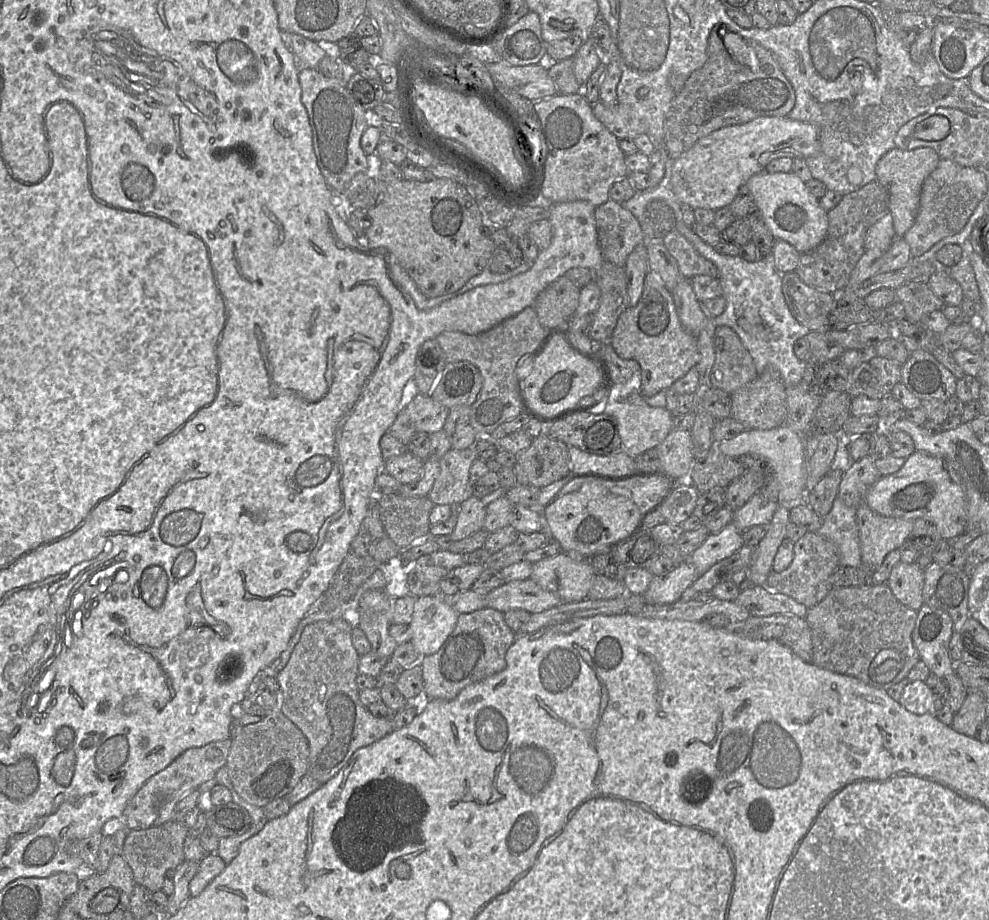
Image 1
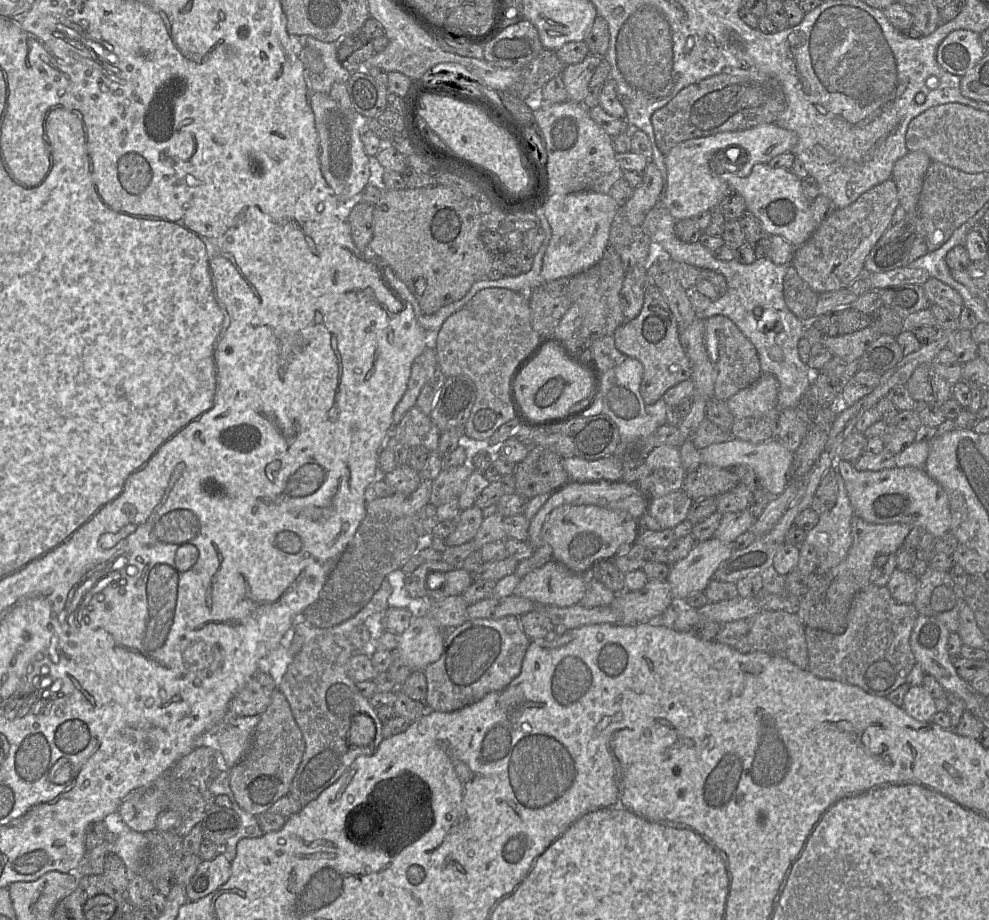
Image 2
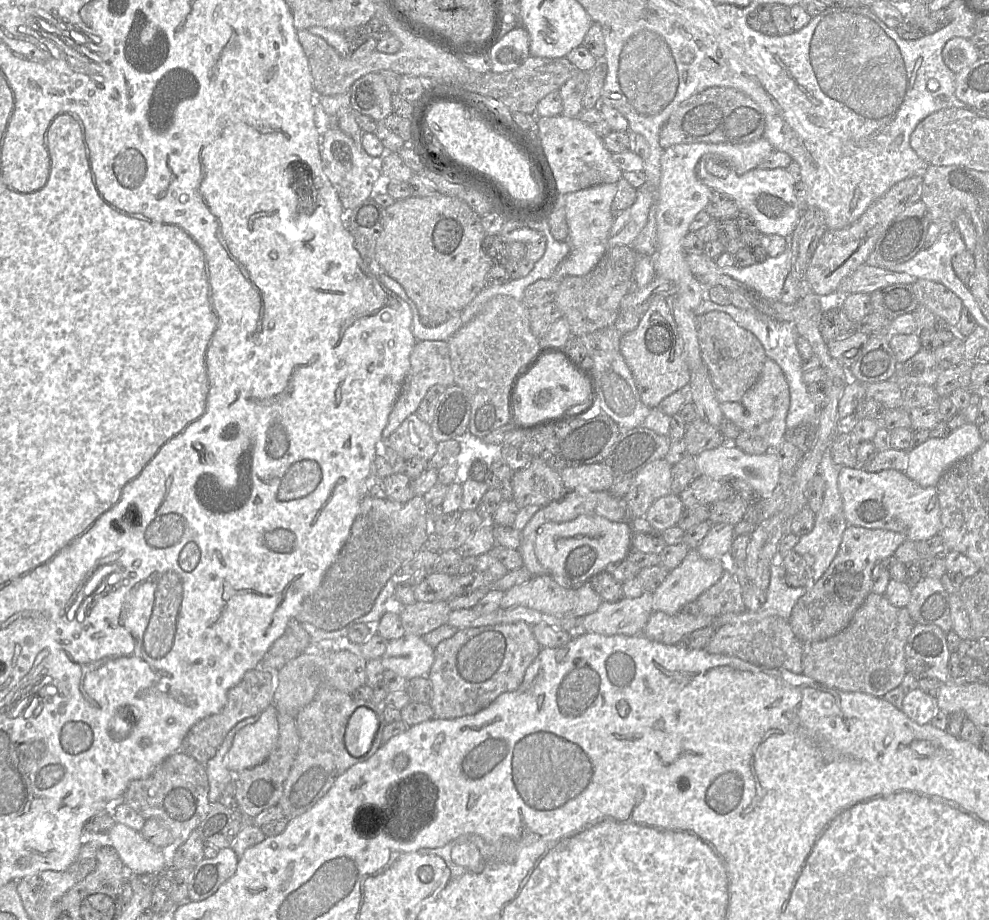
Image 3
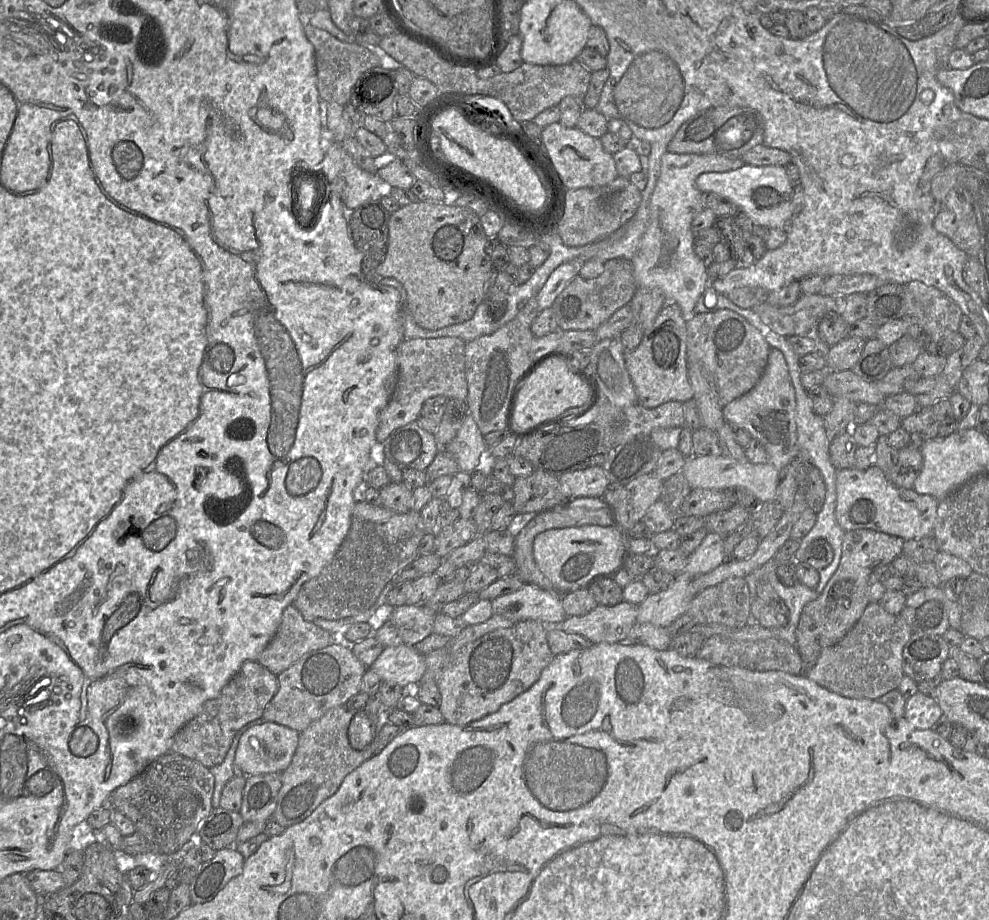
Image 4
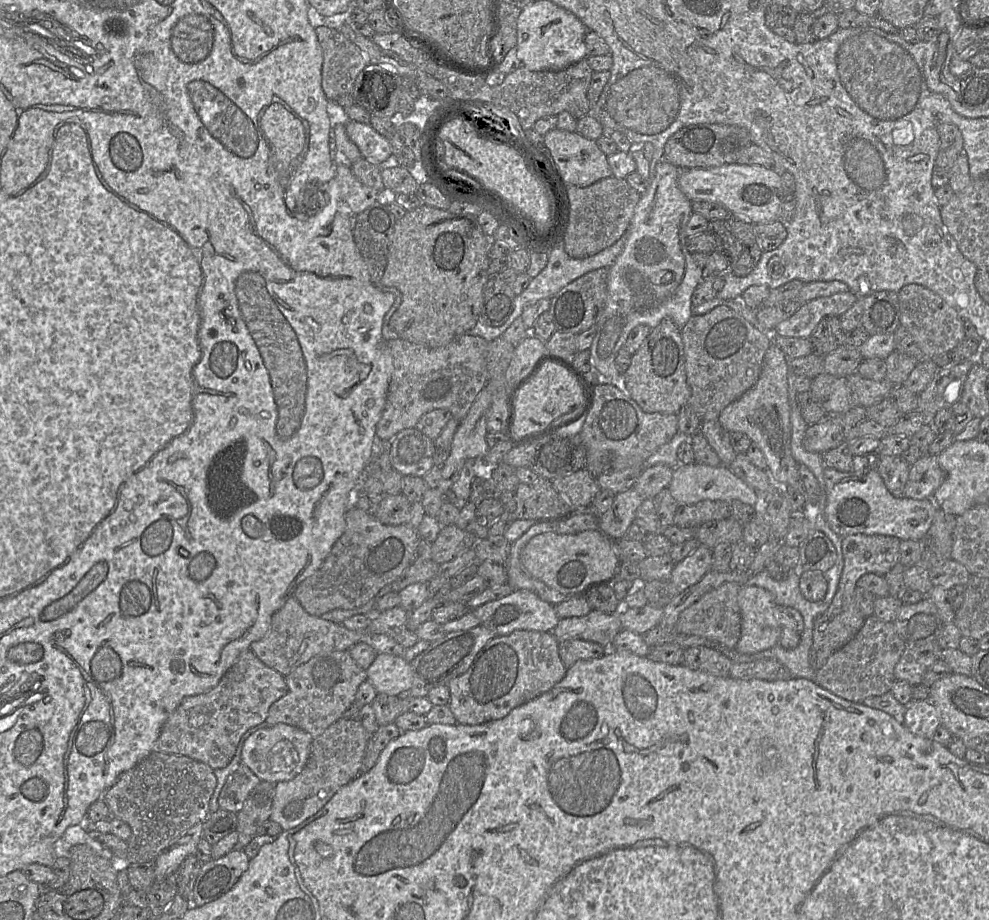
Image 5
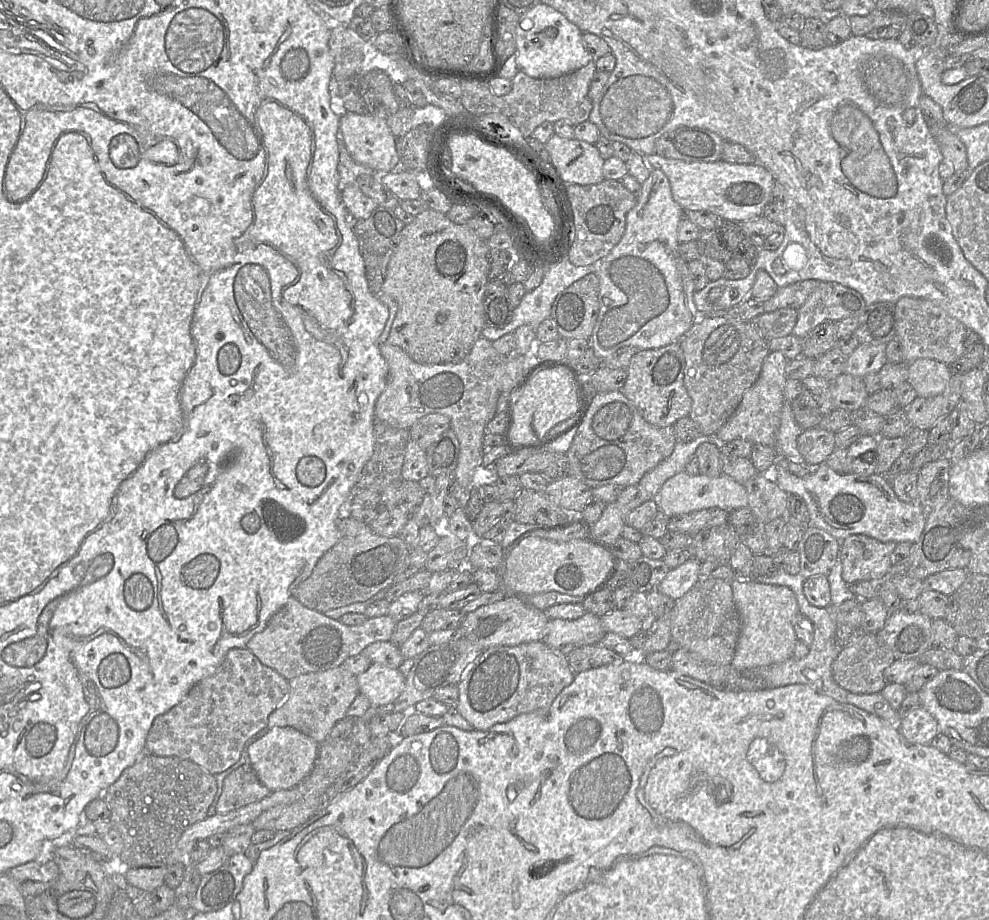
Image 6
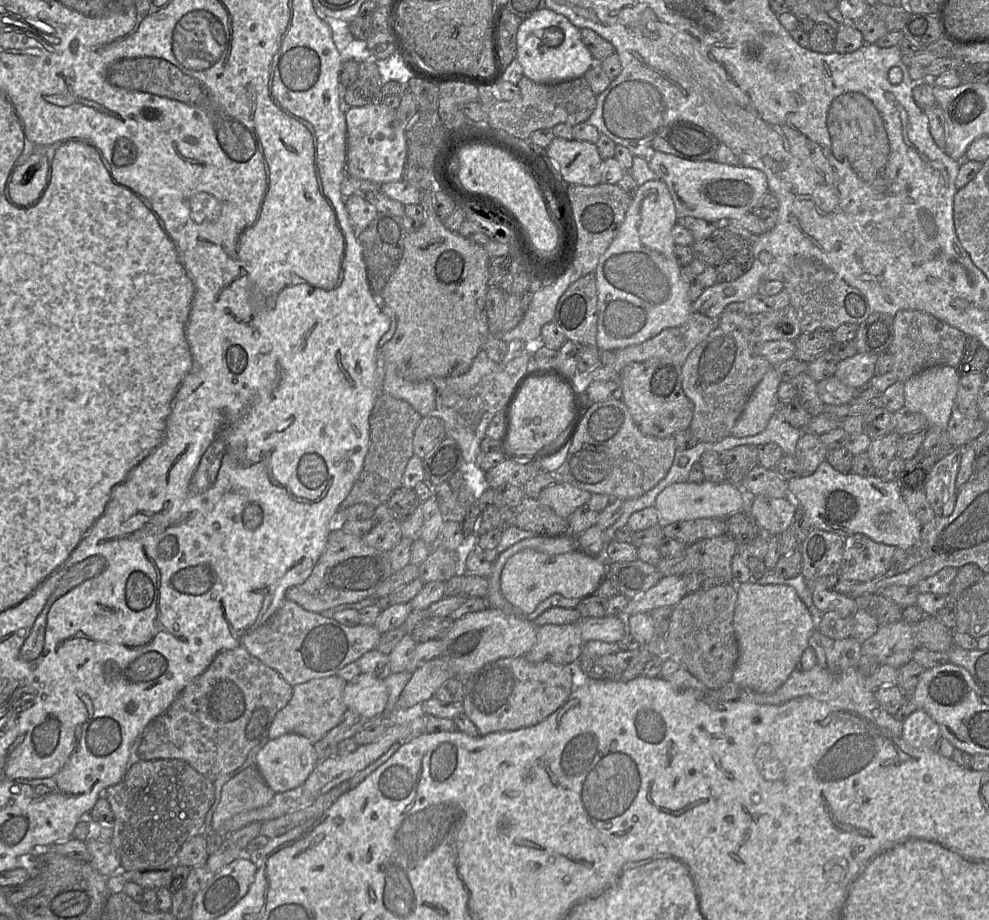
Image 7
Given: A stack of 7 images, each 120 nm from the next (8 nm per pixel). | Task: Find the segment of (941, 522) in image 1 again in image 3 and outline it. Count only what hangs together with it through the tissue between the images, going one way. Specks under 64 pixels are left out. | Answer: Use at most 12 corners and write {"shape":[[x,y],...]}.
{"shape":[[839,468],[848,526],[912,541],[940,532],[936,486]]}

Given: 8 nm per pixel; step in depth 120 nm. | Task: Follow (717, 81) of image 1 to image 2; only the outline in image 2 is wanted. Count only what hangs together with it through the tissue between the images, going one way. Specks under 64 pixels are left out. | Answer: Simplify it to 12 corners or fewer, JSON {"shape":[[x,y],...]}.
{"shape":[[726,68],[654,112],[666,156],[686,140],[775,123],[782,86]]}

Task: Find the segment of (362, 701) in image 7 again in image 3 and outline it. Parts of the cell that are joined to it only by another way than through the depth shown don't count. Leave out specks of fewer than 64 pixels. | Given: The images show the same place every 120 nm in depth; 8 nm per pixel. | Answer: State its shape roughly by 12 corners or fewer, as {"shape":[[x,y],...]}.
{"shape":[[422,636],[389,641],[386,670],[407,680],[427,676],[435,648]]}

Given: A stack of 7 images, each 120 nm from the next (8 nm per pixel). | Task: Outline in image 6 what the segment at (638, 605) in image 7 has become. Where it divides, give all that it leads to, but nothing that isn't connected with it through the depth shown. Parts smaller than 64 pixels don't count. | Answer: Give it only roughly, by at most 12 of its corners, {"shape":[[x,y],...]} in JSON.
{"shape":[[689,558],[656,589],[676,602],[699,581],[701,563]]}

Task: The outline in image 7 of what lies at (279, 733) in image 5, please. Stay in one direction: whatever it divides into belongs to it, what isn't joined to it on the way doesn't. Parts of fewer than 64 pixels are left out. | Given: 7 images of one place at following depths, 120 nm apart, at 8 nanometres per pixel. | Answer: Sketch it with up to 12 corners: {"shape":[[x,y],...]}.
{"shape":[[289,733],[267,741],[255,766],[275,793],[303,784],[314,745]]}

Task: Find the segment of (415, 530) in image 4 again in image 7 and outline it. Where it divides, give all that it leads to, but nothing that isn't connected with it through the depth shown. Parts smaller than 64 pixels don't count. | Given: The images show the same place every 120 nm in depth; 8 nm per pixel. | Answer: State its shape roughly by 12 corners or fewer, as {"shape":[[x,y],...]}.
{"shape":[[334,529],[285,597],[320,613],[372,596],[389,551]]}

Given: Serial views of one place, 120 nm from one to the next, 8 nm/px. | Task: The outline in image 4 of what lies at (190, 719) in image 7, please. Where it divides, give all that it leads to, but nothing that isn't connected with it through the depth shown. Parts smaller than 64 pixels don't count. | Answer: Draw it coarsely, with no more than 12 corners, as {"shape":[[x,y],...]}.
{"shape":[[245,661],[178,730],[170,751],[207,768],[262,717],[275,674]]}

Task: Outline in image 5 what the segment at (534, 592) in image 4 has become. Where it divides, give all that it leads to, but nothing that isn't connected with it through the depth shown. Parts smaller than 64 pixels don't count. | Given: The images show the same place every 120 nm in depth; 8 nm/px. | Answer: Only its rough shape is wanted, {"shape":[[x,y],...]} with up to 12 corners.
{"shape":[[514,590],[471,611],[496,636],[552,632],[555,605]]}

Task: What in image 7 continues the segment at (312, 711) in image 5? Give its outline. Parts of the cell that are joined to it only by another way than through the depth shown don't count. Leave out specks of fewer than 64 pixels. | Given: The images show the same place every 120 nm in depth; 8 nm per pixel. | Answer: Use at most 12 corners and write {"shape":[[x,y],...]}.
{"shape":[[344,679],[293,686],[269,740],[289,733],[312,744],[340,724]]}

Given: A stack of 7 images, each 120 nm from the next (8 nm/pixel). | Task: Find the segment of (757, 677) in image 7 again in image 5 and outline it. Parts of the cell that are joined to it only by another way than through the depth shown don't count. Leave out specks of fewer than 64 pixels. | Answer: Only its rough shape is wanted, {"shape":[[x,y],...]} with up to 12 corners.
{"shape":[[742,585],[741,635],[750,655],[780,643],[770,592]]}

